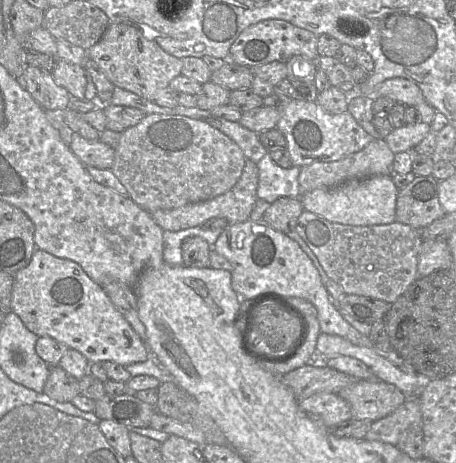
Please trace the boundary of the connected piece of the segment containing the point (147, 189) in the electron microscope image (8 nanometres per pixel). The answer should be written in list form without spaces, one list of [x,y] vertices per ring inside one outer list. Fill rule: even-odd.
[[[150,114],[121,132],[110,169],[143,210],[172,210],[210,200],[238,182],[246,158],[238,145],[207,122],[182,115]]]

